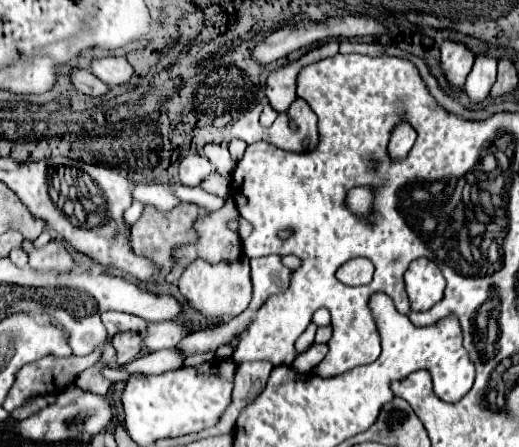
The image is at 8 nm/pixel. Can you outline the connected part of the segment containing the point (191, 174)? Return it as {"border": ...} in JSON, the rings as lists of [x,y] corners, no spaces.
{"border":[[[188,155],[180,163],[180,181],[188,187],[198,187],[212,173],[212,165],[202,155]]]}

